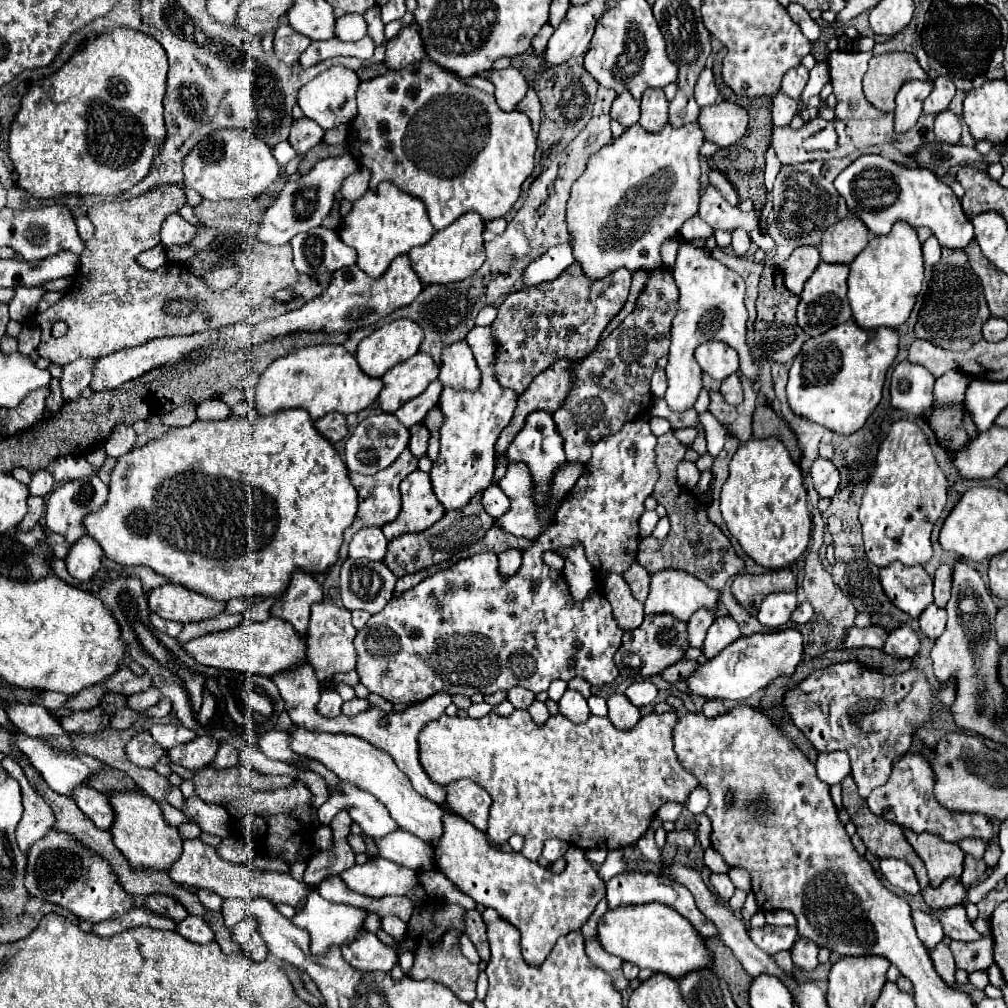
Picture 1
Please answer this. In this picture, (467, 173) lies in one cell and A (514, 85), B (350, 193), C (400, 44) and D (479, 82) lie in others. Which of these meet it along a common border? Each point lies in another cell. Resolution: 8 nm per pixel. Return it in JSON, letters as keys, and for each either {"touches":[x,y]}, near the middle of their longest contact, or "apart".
{"A":{"touches":[500,106]},"B":{"touches":[370,171]},"C":{"touches":[407,65]},"D":{"touches":[474,87]}}

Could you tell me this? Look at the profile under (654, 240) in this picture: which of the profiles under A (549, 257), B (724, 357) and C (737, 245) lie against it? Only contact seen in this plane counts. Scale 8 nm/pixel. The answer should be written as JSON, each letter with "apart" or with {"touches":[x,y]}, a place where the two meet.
{"A":{"touches":[572,251]},"B":"apart","C":"apart"}

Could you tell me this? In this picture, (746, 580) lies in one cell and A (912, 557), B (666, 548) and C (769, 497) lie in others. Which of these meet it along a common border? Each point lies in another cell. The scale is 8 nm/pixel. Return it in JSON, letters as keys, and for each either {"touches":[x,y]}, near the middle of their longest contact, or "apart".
{"A":"apart","B":{"touches":[734,577]},"C":{"touches":[778,568]}}

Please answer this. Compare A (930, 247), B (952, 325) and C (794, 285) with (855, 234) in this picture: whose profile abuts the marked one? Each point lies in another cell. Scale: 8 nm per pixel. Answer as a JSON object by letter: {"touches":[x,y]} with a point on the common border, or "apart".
{"A":"apart","B":"apart","C":{"touches":[819,254]}}

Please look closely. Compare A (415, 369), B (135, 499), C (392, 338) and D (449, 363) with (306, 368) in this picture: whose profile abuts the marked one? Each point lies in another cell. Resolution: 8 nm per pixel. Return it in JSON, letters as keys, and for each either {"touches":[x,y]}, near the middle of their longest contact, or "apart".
{"A":{"touches":[381,389]},"B":{"touches":[289,408]},"C":{"touches":[363,370]},"D":"apart"}

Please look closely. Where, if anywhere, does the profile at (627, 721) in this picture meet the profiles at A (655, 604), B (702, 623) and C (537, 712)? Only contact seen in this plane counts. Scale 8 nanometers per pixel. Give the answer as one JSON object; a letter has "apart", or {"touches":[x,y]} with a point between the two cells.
{"A":"apart","B":"apart","C":"apart"}

